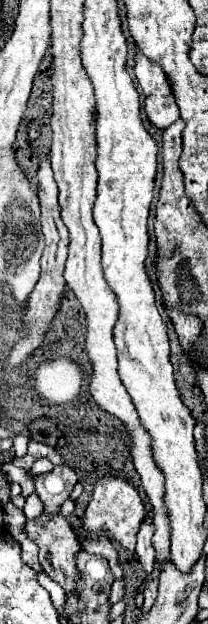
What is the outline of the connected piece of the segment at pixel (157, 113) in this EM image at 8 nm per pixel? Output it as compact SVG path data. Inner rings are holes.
M141 52L135 56L135 78L145 94L145 114L159 128L165 130L179 118L179 106L173 96L173 86L163 68L145 58Z

